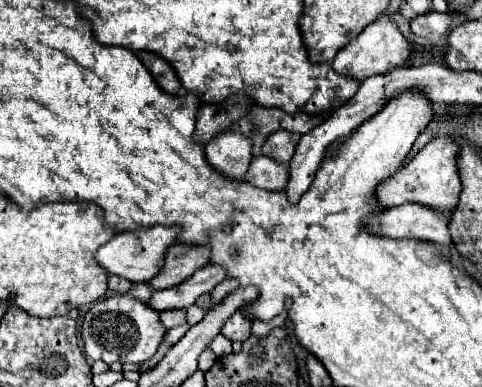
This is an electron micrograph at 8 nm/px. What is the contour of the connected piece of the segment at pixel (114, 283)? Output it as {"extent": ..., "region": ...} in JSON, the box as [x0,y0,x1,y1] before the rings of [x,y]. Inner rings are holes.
{"extent":[109,275,133,293],"region":[[[111,275],[111,277],[109,277],[109,289],[111,289],[111,291],[115,291],[115,293],[127,293],[131,285],[133,285],[131,281],[121,279],[119,275]]]}

